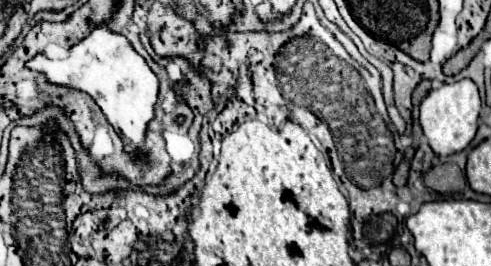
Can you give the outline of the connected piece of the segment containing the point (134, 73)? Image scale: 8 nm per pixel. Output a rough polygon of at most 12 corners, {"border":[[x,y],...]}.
{"border":[[96,27],[70,57],[26,63],[88,93],[144,153],[158,81],[126,37]]}

